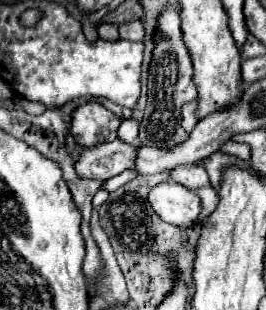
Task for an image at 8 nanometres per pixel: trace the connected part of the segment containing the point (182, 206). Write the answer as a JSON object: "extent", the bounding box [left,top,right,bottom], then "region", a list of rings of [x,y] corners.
{"extent":[149,183,203,229],"region":[[[161,183],[153,187],[149,193],[149,203],[153,205],[155,213],[171,225],[183,229],[203,227],[203,223],[199,221],[201,199],[179,183]]]}

